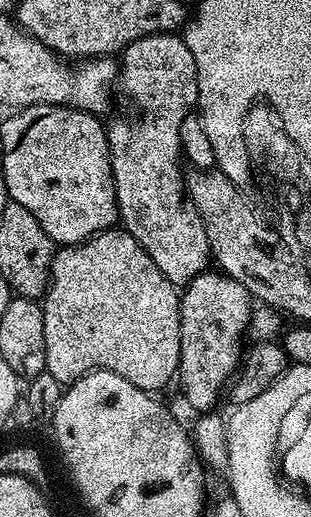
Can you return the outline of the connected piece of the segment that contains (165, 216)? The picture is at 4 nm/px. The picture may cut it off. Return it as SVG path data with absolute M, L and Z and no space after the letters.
M159 32L130 42L118 60L118 88L124 91L125 98L136 111L133 116L118 117L106 128L108 153L112 159L112 173L116 183L116 201L120 211L119 223L123 231L129 232L142 246L142 250L154 258L154 266L166 274L171 284L186 285L200 272L209 271L210 249L202 218L194 202L186 195L185 181L176 180L176 171L182 160L180 127L185 118L193 115L198 98L198 70L194 54L190 54L190 46L186 46L183 35Z

